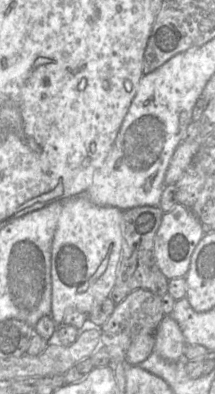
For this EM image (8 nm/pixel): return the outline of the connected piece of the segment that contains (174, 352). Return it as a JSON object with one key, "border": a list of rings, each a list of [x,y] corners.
{"border":[[[165,315],[155,331],[154,352],[156,352],[162,358],[169,360],[169,361],[184,360],[184,349],[187,345],[198,345],[198,344],[187,344],[183,336],[183,333],[178,323],[176,322],[176,320],[172,318],[171,315]]]}

